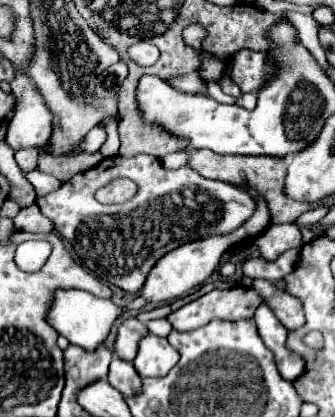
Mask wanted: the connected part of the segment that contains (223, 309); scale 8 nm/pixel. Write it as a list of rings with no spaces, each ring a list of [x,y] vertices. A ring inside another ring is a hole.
[[[236,286],[230,290],[212,290],[202,298],[172,312],[168,316],[168,322],[172,324],[174,330],[196,330],[200,326],[206,326],[212,318],[224,320],[252,318],[260,302],[262,302],[260,294],[250,288]]]

